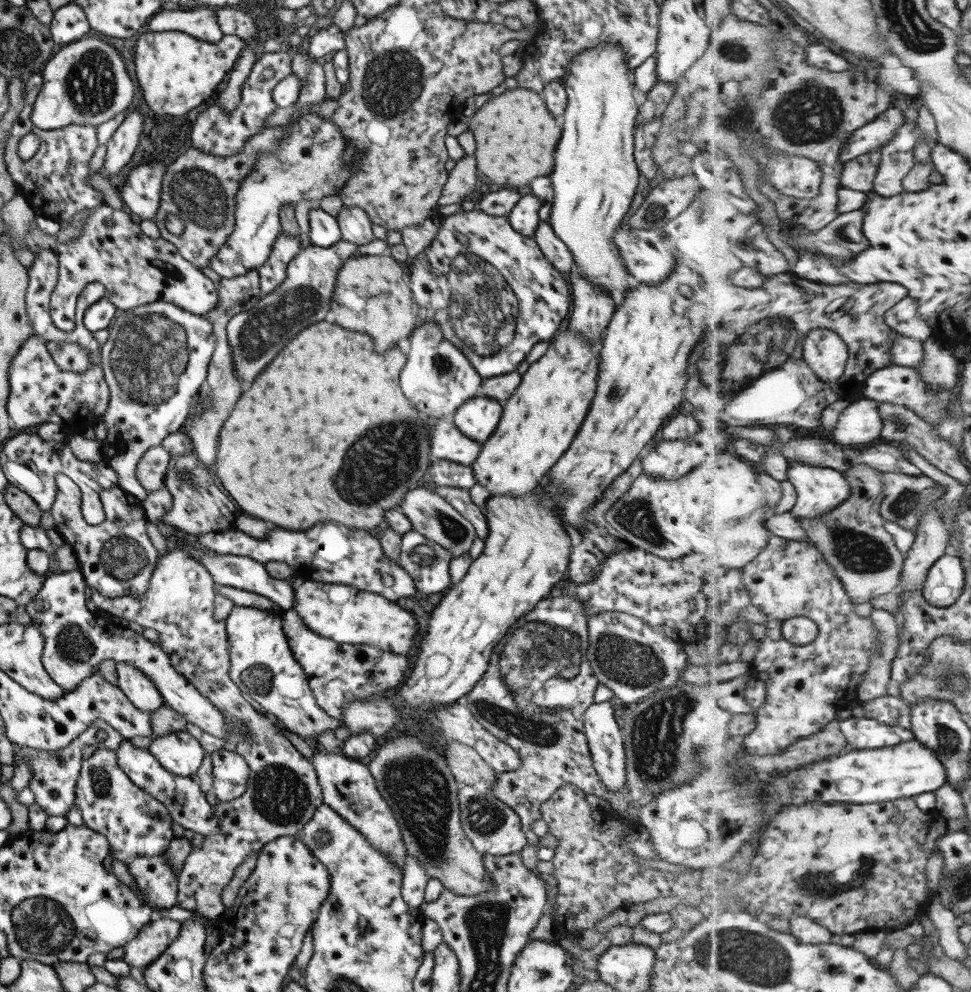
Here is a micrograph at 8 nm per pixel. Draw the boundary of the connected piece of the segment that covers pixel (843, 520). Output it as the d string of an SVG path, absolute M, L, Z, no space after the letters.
M865 463L853 465L844 472L851 484L851 497L825 515L814 520L800 520L809 541L822 553L825 560L835 568L837 576L853 598L855 604L871 600L898 590L903 576L906 554L896 545L894 536L886 530L887 521L881 514L885 495L885 480L881 470Z

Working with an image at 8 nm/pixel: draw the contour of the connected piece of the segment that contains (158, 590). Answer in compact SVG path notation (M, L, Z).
M171 550L158 556L147 584L147 590L143 594L109 598L101 596L93 588L87 588L87 593L97 609L113 616L121 616L127 621L136 622L143 629L152 630L155 633L155 643L169 656L169 664L173 666L175 672L181 674L201 696L205 696L205 700L209 700L213 707L222 714L226 723L226 738L215 738L205 731L202 731L199 736L198 744L204 752L207 752L207 756L209 756L209 752L215 750L227 750L241 756L249 766L249 784L246 786L244 796L227 802L211 799L215 818L219 820L217 831L205 835L199 848L192 848L177 873L175 905L183 910L199 911L208 920L215 921L224 912L221 891L232 879L235 868L249 854L253 852L257 854L271 840L280 836L295 835L322 803L313 765L299 754L287 738L280 734L280 730L274 726L271 720L256 710L256 706L243 696L238 686L229 678L227 674L229 643L227 643L227 633L225 633L225 621L215 621L211 615L213 614L215 588L211 574L205 570L203 564L199 564L195 558L191 558L189 554L185 554L181 550Z

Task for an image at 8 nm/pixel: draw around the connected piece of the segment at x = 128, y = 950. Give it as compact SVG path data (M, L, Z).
M153 917L123 948L121 959L128 965L143 967L155 960L179 935L180 922Z

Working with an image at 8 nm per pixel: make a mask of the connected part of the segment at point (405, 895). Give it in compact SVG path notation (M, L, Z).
M407 855L403 862L400 886L401 898L407 906L418 908L419 904L424 901L423 894L427 880L428 876L425 874L423 866L419 866L411 856Z

